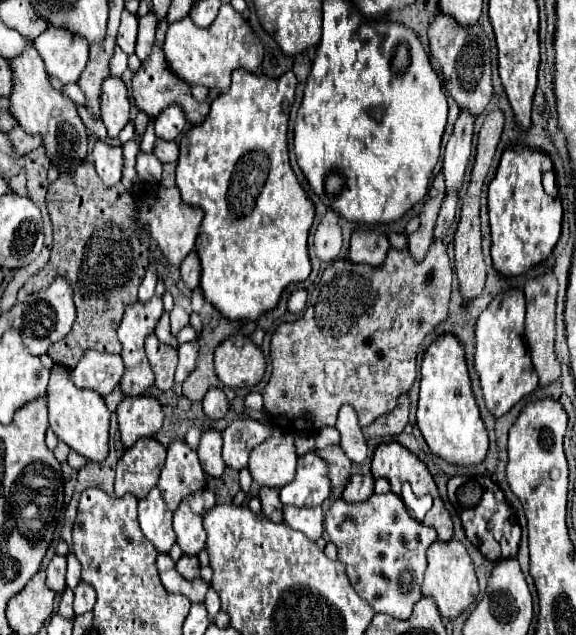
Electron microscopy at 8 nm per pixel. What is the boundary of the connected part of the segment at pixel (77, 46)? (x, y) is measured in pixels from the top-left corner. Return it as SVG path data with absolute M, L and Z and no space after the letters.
M50 25L34 39L34 45L48 75L58 77L64 85L76 83L88 63L88 43L66 27Z

